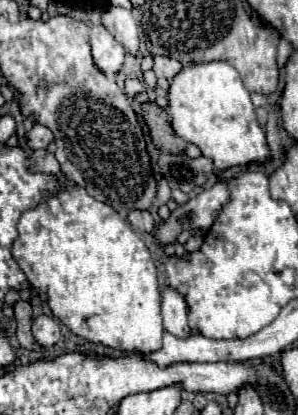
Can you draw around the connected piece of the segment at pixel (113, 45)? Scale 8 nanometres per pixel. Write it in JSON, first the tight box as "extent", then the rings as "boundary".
{"extent":[91,24,125,76],"boundary":[[[103,24],[91,26],[91,52],[95,64],[107,76],[115,76],[121,70],[125,60],[125,48]]]}

